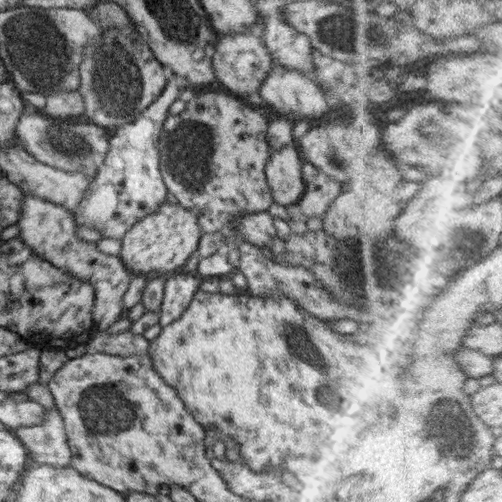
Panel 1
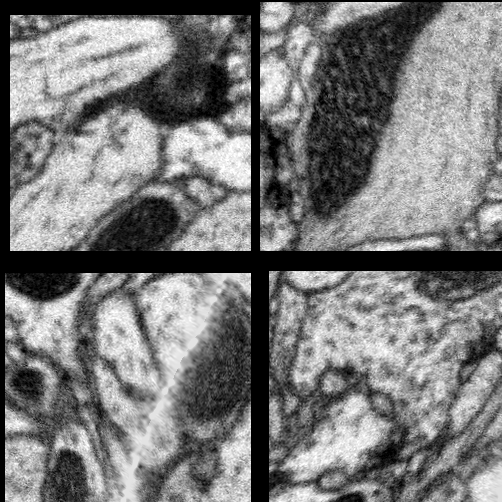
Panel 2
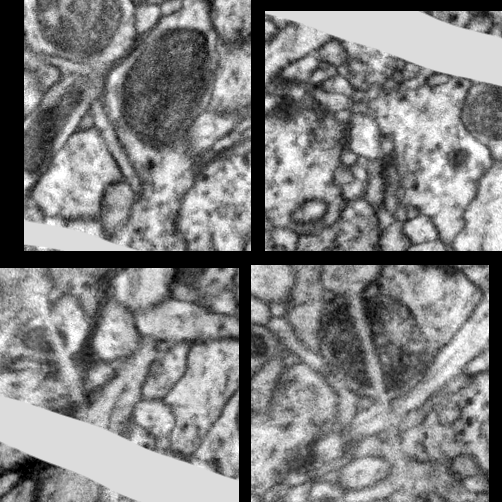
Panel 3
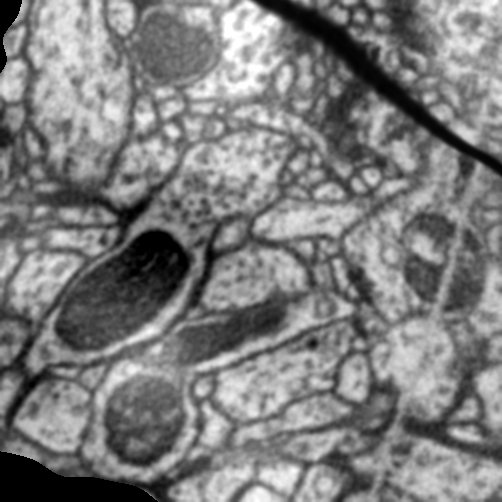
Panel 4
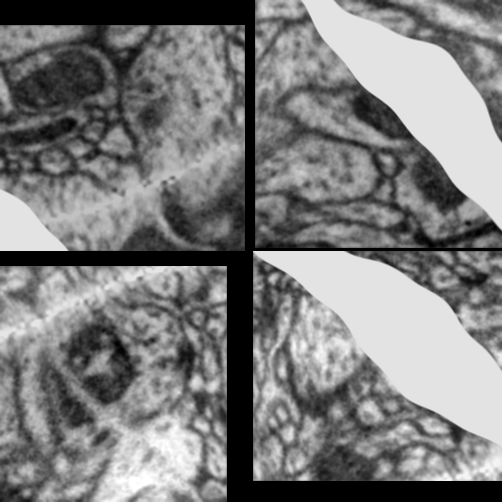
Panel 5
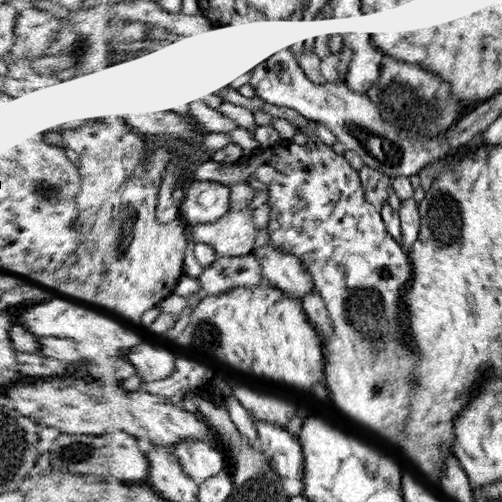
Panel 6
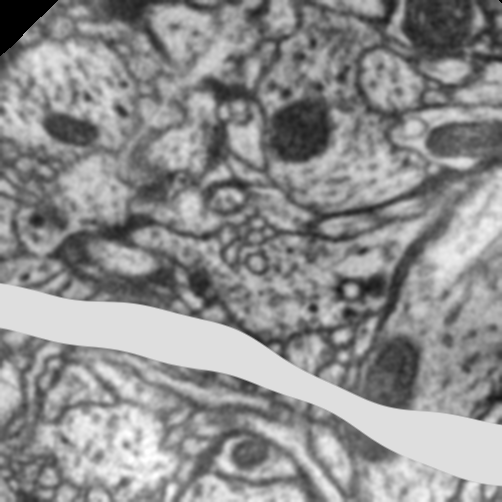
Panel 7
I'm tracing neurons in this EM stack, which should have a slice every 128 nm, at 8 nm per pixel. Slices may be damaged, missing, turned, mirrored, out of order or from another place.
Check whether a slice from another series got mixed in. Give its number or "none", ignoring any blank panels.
2

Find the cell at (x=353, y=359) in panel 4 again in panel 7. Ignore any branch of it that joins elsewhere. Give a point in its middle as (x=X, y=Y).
(x=282, y=19)

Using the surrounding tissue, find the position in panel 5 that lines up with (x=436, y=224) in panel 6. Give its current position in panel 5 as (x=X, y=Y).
(x=145, y=134)

